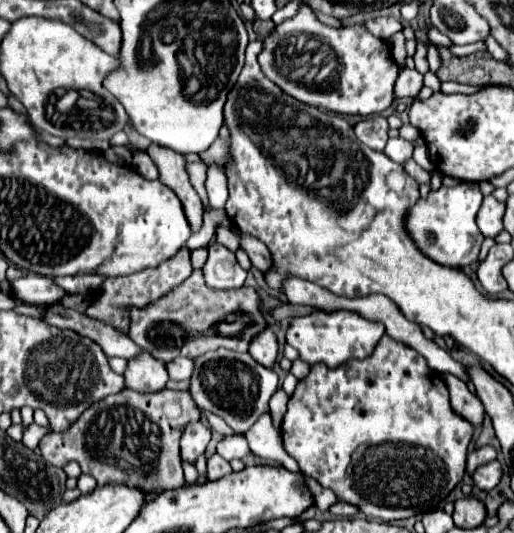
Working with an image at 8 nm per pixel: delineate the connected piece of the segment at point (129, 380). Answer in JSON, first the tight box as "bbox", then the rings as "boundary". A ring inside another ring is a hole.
{"bbox":[124,352,168,392],"boundary":[[[148,352],[146,356],[138,356],[138,360],[130,360],[124,372],[126,388],[136,392],[160,392],[168,382],[166,366],[152,358]]]}

